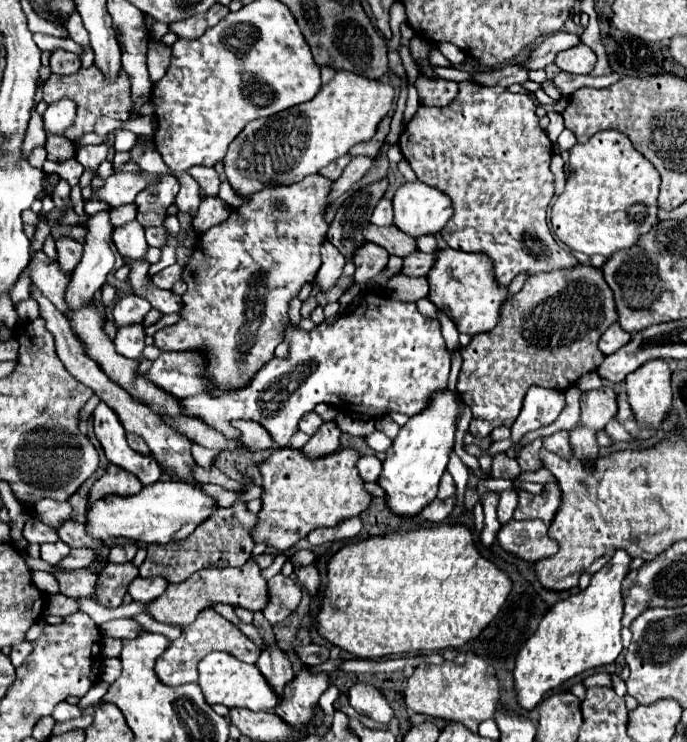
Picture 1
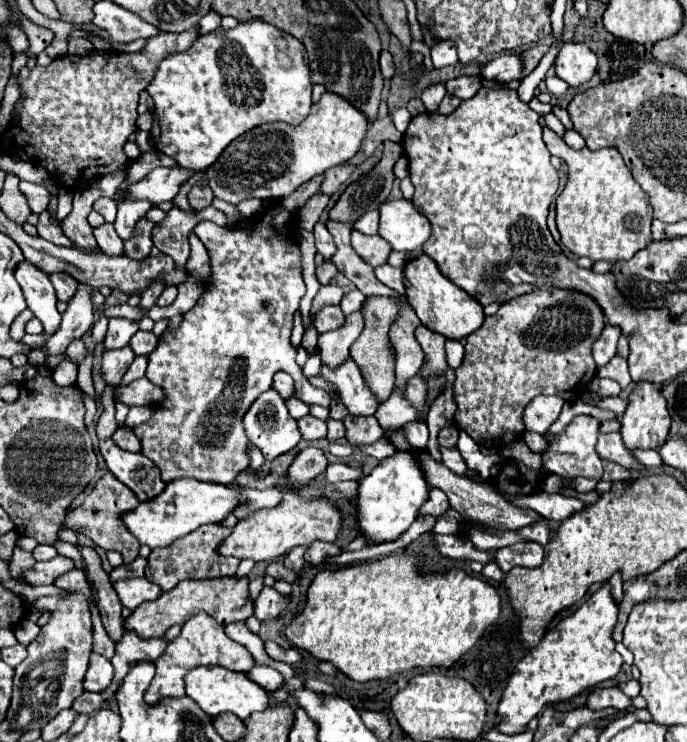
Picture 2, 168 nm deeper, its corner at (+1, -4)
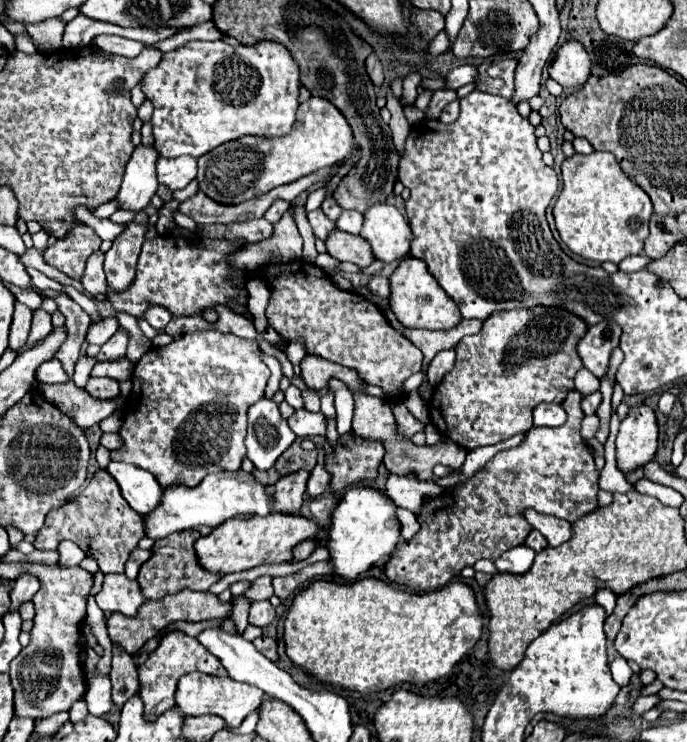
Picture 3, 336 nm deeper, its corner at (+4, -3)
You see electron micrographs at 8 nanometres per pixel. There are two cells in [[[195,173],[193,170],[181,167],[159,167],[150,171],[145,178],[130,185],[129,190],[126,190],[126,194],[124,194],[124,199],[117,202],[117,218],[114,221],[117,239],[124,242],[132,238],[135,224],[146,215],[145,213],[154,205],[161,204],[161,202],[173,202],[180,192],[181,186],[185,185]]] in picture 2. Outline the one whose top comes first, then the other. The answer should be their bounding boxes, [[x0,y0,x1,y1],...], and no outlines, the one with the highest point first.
[[124,167,195,206],[114,198,154,242]]

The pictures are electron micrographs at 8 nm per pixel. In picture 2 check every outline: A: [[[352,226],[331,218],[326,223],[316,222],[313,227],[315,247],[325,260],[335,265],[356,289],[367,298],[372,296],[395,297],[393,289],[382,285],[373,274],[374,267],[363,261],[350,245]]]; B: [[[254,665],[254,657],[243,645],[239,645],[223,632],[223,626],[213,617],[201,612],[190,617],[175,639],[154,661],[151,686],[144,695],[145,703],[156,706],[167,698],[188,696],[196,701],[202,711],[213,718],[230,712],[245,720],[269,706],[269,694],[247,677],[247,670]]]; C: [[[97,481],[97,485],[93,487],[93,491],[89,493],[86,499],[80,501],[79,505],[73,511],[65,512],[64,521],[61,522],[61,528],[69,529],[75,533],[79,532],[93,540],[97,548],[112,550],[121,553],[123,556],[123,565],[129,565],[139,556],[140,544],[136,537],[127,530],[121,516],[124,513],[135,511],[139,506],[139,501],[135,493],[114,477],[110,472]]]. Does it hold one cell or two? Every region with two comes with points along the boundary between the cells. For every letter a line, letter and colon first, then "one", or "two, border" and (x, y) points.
A: two, border (325, 223), (324, 225), (335, 243), (335, 251), (329, 260)
B: two, border (245, 673), (217, 665), (195, 666), (183, 679), (186, 695)
C: one

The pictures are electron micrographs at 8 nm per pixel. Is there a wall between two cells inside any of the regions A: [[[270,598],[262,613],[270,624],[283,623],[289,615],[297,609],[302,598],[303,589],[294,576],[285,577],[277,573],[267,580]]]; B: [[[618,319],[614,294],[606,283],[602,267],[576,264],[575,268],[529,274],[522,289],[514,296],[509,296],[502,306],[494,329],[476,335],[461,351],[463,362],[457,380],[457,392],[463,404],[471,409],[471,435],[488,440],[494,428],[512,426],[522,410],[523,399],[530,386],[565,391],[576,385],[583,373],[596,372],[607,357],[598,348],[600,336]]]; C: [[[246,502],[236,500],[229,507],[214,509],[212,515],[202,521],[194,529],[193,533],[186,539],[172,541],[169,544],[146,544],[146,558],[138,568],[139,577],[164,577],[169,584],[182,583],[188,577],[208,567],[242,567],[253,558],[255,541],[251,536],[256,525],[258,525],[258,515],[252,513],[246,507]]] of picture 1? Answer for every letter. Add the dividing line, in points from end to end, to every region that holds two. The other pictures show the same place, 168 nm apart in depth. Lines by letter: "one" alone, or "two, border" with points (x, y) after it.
A: one
B: one
C: one

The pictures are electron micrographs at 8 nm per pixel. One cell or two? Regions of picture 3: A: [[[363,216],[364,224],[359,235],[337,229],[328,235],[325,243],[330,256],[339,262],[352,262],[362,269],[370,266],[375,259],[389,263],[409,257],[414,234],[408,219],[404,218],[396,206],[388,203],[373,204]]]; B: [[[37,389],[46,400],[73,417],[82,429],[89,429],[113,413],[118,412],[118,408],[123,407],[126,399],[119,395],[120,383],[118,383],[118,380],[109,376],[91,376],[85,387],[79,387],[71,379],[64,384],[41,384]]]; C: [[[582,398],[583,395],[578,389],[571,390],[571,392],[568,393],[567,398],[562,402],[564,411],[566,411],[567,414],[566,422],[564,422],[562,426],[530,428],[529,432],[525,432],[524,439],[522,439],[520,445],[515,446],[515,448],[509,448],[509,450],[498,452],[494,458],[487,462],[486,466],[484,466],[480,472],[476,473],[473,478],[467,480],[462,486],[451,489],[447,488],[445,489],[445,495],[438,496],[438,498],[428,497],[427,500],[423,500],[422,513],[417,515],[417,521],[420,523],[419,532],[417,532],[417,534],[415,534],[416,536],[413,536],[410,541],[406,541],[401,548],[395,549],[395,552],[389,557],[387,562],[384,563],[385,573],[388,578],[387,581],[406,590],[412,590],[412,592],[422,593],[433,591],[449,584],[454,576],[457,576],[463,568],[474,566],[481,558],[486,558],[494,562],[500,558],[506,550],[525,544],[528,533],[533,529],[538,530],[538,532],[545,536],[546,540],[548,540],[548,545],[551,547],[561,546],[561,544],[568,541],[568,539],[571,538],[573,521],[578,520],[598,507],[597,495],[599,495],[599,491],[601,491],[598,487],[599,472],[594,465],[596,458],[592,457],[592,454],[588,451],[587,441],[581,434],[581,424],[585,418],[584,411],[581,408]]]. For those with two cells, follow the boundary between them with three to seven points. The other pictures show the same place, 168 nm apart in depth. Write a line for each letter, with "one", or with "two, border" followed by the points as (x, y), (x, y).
A: two, border (359, 235), (367, 241), (375, 258)
B: two, border (85, 386), (85, 389), (95, 397), (111, 398), (118, 396)
C: two, border (571, 523), (561, 517), (543, 513), (529, 507), (522, 516), (533, 528)

